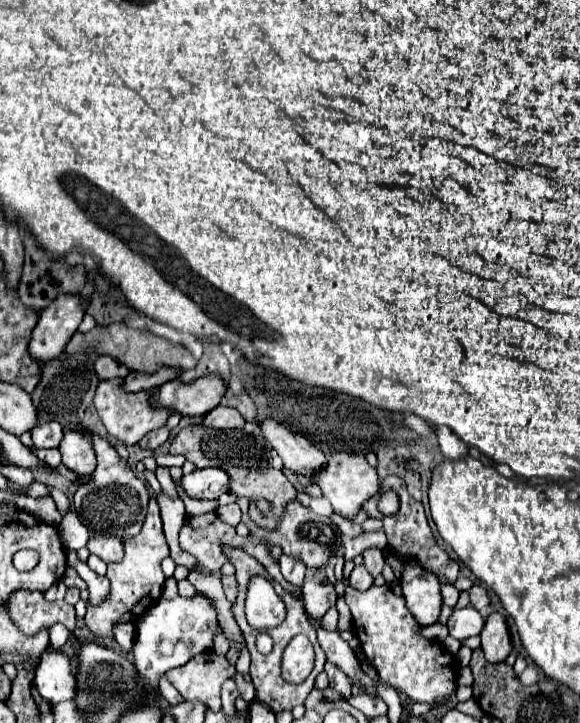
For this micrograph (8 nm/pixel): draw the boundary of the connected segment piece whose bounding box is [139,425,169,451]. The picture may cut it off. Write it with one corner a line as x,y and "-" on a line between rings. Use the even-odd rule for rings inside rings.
163,425
163,427
159,427
159,429
153,429
153,431
149,431
141,441
139,441
139,445
143,447
143,449
157,449
159,445
163,445
165,441
169,439
169,429
167,429
167,425

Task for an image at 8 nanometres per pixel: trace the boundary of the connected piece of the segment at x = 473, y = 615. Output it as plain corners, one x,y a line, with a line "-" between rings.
469,605
465,609
455,609
447,621
447,627
449,627
451,637
463,641
471,635
479,635
483,629
483,623
485,621
483,621
481,613
477,609
471,609
471,605

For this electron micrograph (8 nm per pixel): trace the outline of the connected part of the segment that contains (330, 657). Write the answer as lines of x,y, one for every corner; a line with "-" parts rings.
309,617
309,621
317,631
317,639
319,639
319,643
321,643
321,647
323,647
323,651
327,655
327,661
331,661
337,667
341,667
345,671
345,675
349,675
351,679
355,679
355,677
361,679
363,685
365,685
365,693
375,695
373,681
361,671
353,649
349,645
345,645
345,641
339,637
339,633
337,631
327,631
327,629
321,631
321,621
317,621
317,619

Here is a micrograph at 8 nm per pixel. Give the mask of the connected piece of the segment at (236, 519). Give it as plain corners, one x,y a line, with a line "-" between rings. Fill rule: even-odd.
231,503
228,505
219,506
217,509
217,514
220,519
226,523
236,527
241,521
241,509
237,503

